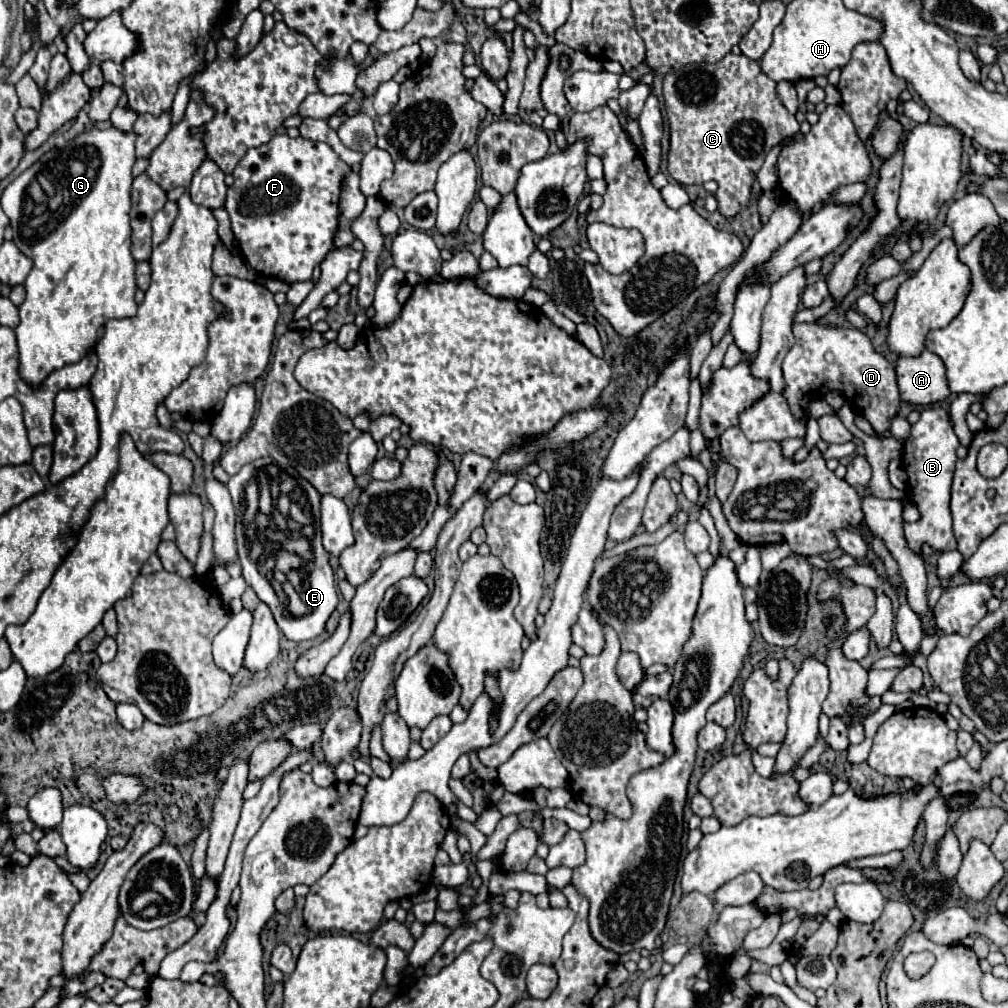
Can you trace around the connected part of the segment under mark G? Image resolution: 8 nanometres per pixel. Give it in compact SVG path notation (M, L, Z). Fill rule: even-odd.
M107 128L107 130L93 130L93 132L83 132L77 138L73 138L71 142L67 142L65 148L61 150L51 150L45 152L29 170L25 170L21 176L17 176L5 190L1 196L1 206L5 210L5 214L9 216L11 224L13 224L13 242L15 246L33 258L33 268L25 280L25 290L27 296L23 300L23 304L19 306L19 326L13 328L15 336L17 336L17 346L19 346L19 376L23 378L23 382L27 382L33 390L39 388L39 384L57 368L63 368L65 364L73 364L79 362L79 358L83 358L83 354L87 354L87 350L95 348L95 340L97 340L97 330L113 318L127 318L133 316L137 312L137 304L133 300L135 296L135 260L131 256L131 226L129 226L129 210L131 210L131 168L135 164L135 134L133 132L121 132L117 128ZM35 182L45 190L45 200L39 202L39 190L35 190Z

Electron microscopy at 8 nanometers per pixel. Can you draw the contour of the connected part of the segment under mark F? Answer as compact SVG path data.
M277 134L275 138L271 138L271 142L247 150L247 154L233 170L235 182L229 188L225 200L225 210L231 218L231 230L247 264L259 274L283 280L287 284L309 280L313 276L313 268L333 248L341 182L349 172L351 168L335 154L335 150L331 150L331 146L301 136L289 138L287 134Z

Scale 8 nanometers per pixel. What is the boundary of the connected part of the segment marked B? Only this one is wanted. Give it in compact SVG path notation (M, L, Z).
M931 406L921 412L921 418L911 426L911 434L903 446L903 464L909 474L909 498L921 512L921 520L907 524L903 522L903 534L913 554L921 554L921 546L929 544L933 550L955 550L955 534L951 530L951 480L957 462L959 438L949 424L949 414L941 406Z

